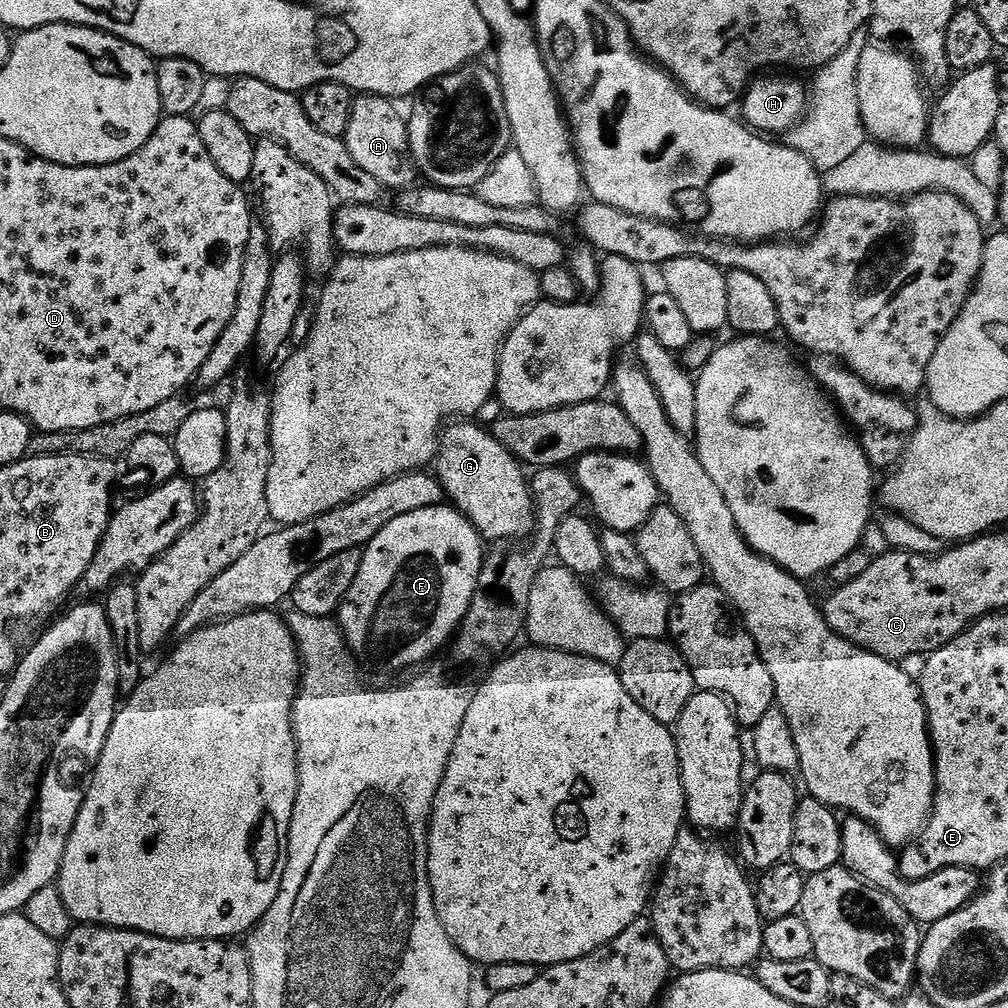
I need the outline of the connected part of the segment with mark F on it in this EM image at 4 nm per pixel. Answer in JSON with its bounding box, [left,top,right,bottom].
[338,506,486,672]

